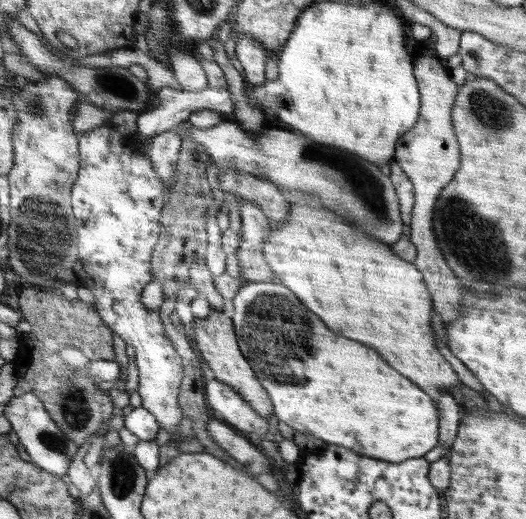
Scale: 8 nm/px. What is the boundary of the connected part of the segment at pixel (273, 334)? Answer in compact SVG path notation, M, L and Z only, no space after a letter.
M276 280L243 282L233 298L233 307L231 319L240 352L268 393L273 414L280 422L288 424L296 432L310 434L324 442L346 446L356 454L388 462L424 457L436 446L438 408L428 394L390 368L372 348L332 334L316 314L306 310L306 306L287 286Z

